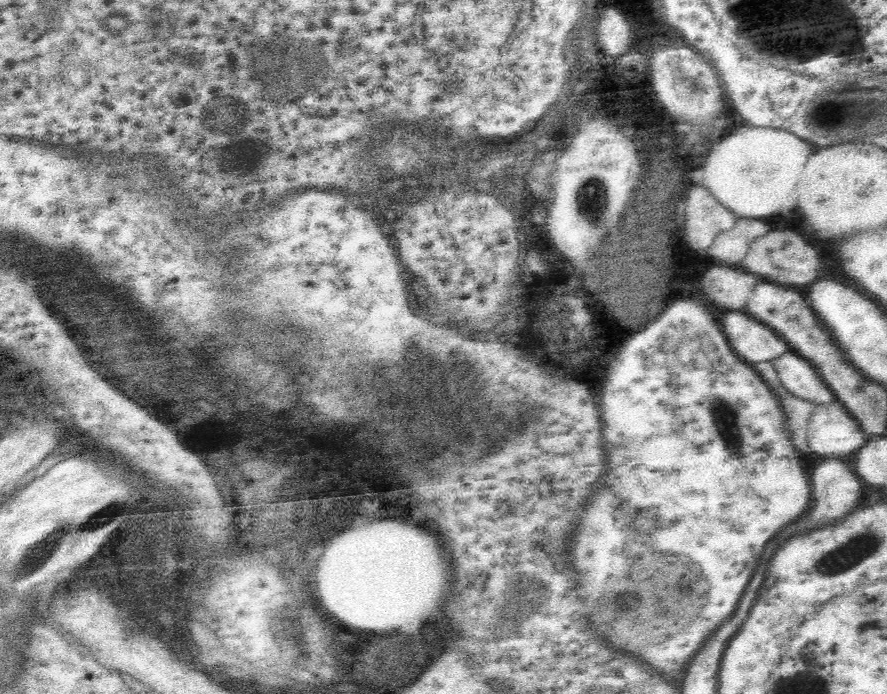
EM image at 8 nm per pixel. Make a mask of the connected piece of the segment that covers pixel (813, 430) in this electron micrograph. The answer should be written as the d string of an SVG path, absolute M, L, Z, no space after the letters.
M818 406L808 422L810 450L824 458L844 458L858 454L866 442L866 432L842 406Z

